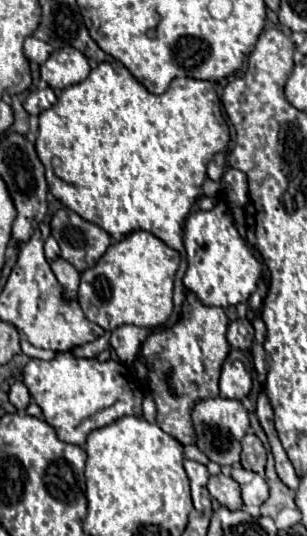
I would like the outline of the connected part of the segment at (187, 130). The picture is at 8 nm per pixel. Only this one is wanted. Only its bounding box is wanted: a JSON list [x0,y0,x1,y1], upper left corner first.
[35,62,229,330]

